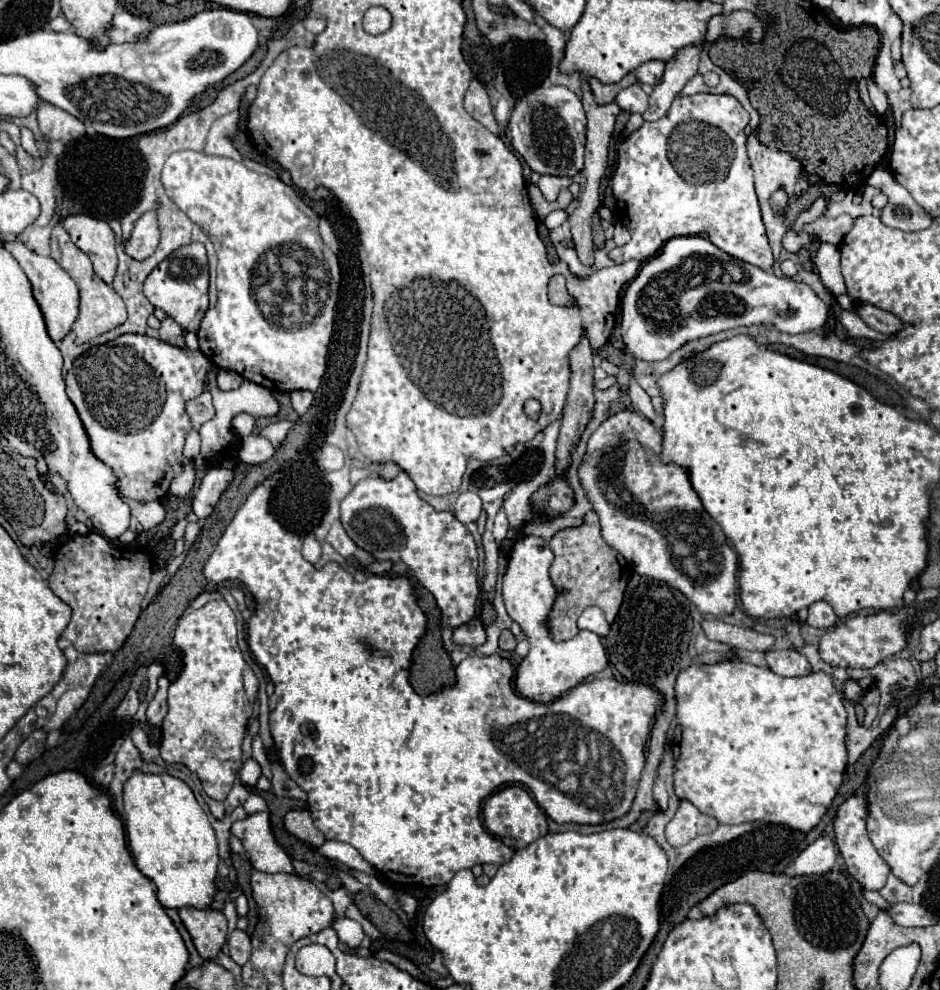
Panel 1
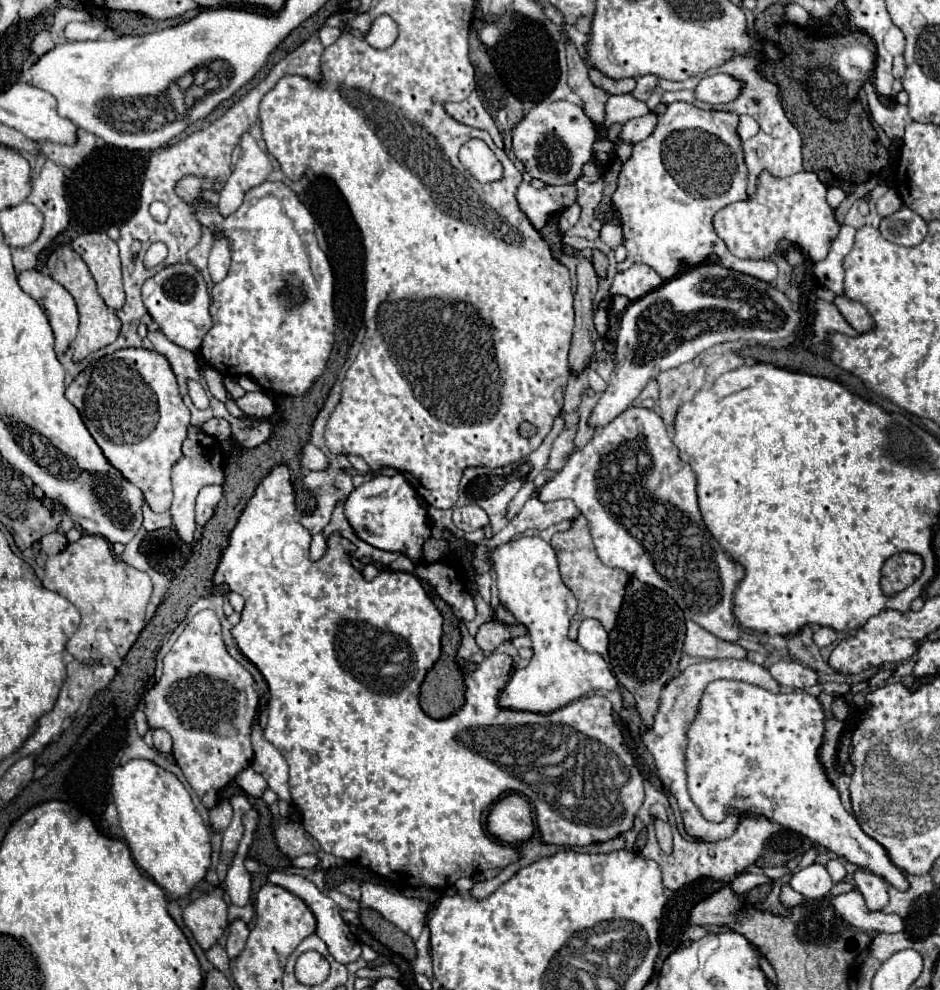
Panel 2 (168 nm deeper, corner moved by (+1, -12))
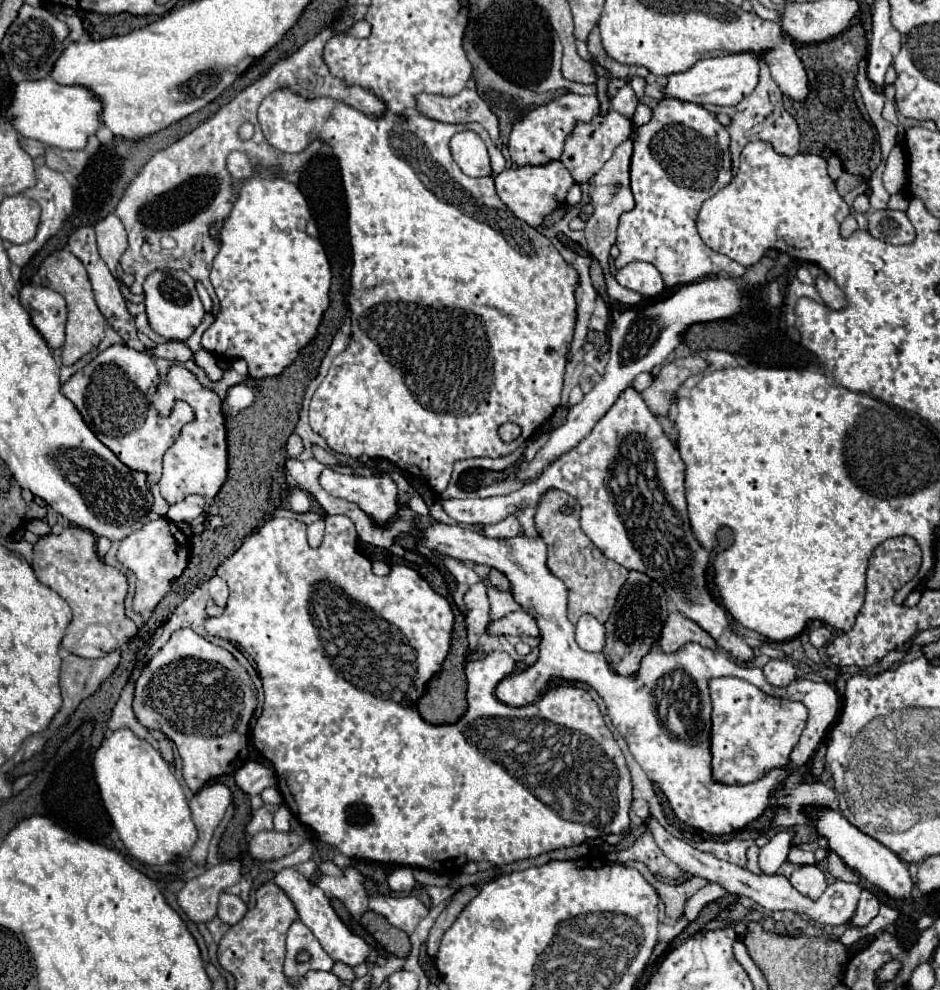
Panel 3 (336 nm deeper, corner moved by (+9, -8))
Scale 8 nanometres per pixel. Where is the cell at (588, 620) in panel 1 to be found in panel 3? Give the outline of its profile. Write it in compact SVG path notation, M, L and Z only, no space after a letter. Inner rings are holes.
M583 614L575 626L575 640L587 652L601 652L605 646L605 628L591 614Z

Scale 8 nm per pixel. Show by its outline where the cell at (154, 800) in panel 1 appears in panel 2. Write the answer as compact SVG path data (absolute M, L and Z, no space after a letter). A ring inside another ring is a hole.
M137 758L113 768L111 796L119 812L119 824L133 860L169 898L185 898L205 878L211 866L211 834L195 810L183 782L151 760Z

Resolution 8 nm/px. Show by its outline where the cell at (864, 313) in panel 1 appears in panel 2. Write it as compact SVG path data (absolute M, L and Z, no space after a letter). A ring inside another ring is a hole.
M835 296L833 304L839 308L843 318L857 330L857 332L867 332L873 328L873 320L867 312L867 308L847 296Z

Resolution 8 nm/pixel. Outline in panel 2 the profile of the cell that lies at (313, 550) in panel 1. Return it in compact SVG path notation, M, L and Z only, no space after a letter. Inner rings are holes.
M323 532L315 534L313 536L313 542L311 542L311 552L309 552L311 560L319 560L325 554L325 548L327 548L327 540L325 540Z

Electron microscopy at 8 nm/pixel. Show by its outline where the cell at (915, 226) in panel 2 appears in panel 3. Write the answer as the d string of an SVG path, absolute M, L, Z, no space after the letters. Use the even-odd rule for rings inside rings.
M891 208L871 212L869 234L889 244L911 244L915 240L915 228L907 214Z

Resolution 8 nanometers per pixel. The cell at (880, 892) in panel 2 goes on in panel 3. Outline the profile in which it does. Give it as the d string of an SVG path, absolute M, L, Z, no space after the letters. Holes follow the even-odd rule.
M863 890L861 898L859 898L859 906L855 916L851 918L851 926L865 926L871 922L871 918L875 918L879 912L879 900L873 892Z

